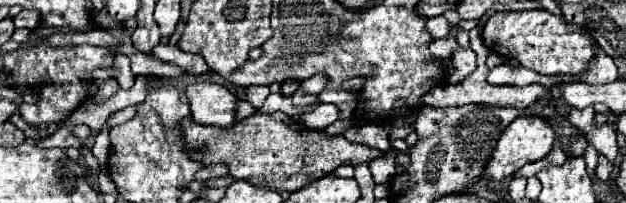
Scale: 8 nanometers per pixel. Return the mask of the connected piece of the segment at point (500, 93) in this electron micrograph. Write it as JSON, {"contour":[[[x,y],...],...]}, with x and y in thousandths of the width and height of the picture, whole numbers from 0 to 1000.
{"contour":[[[762,128],[759,143],[749,153],[751,227],[762,271],[762,335],[749,379],[743,379],[740,399],[727,409],[727,419],[701,419],[701,429],[692,429],[685,458],[679,458],[679,478],[673,478],[673,517],[682,517],[682,527],[724,527],[724,517],[746,517],[746,507],[768,507],[768,517],[826,517],[826,537],[839,537],[842,507],[851,507],[858,498],[867,458],[871,458],[871,429],[867,419],[842,419],[842,429],[813,429],[813,419],[781,419],[778,409],[778,320],[776,291],[781,266],[781,241],[772,212],[768,182],[772,133]]]}

